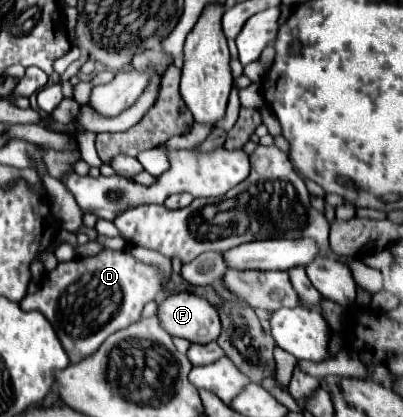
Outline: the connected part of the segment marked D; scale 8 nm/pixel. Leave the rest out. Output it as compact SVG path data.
M124 249L122 251L100 251L94 257L76 257L68 263L58 263L58 267L46 275L42 289L26 295L20 301L20 307L24 311L40 311L52 323L64 351L68 353L68 359L72 363L78 363L84 357L92 355L94 349L98 349L108 335L136 323L140 319L142 307L146 303L154 301L158 297L158 293L162 293L162 285L164 285L164 275L158 267L146 265L146 263L134 259Z

